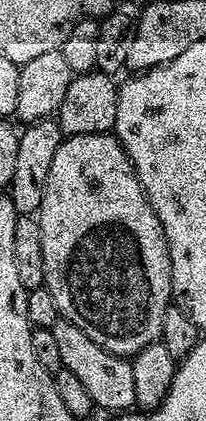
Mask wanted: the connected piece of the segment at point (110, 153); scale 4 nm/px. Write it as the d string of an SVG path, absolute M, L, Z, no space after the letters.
M111 132L66 137L61 142L57 154L53 154L53 167L49 170L49 182L45 182L45 198L41 198L37 219L41 230L41 254L45 258L43 282L49 290L49 294L53 294L53 302L57 302L57 310L62 319L73 322L73 326L77 326L77 330L85 330L85 334L89 334L89 338L93 338L93 342L97 342L97 346L109 350L114 356L124 358L134 356L145 346L156 343L162 337L163 319L172 303L171 296L173 297L171 259L167 249L167 239L153 206L148 202L147 195L143 193L143 187L137 178L135 168L129 162L118 138Z

